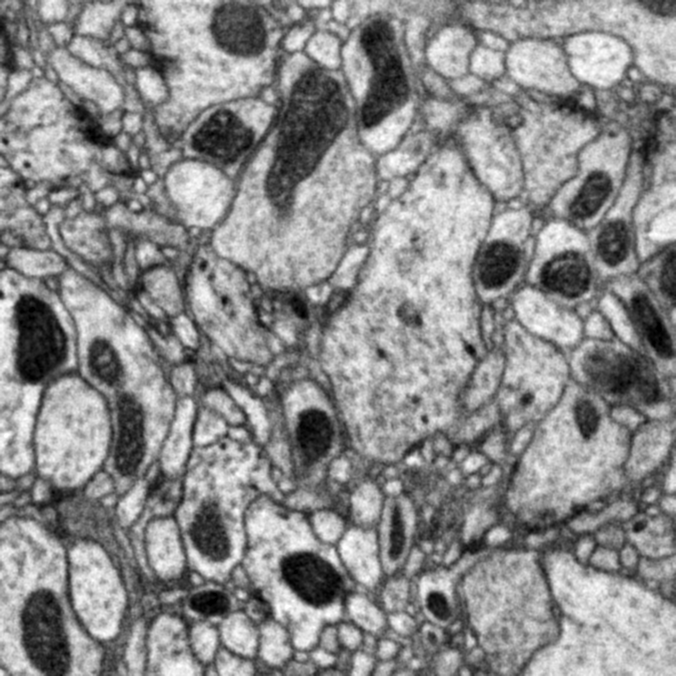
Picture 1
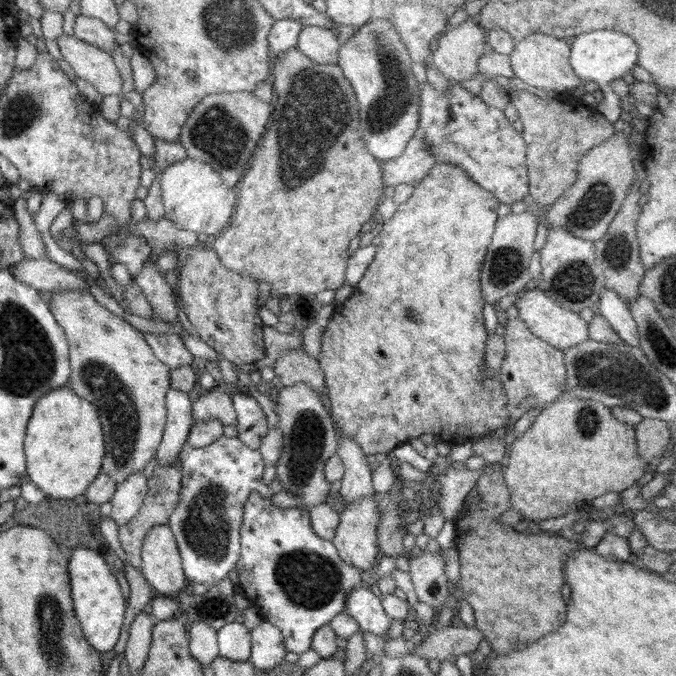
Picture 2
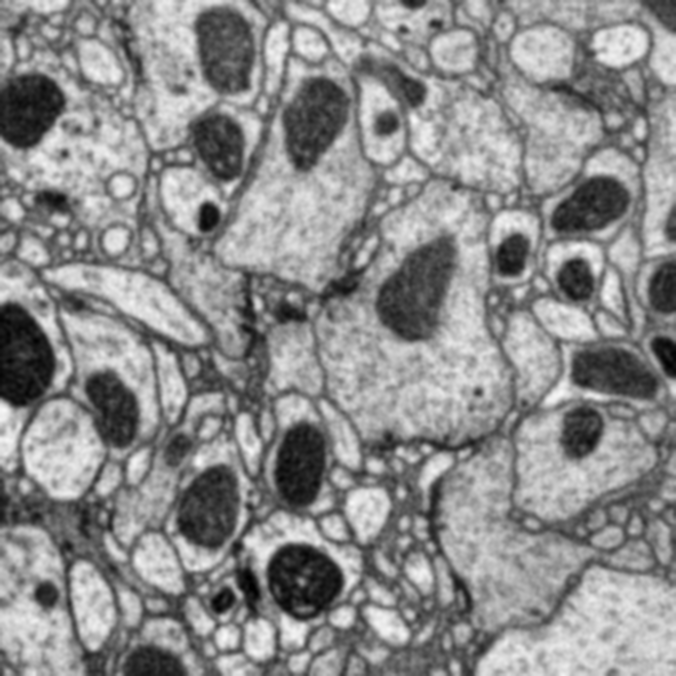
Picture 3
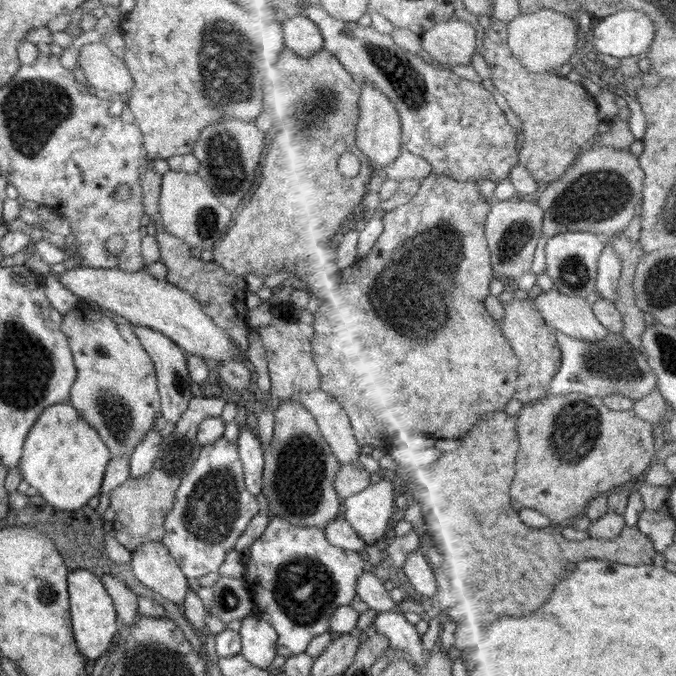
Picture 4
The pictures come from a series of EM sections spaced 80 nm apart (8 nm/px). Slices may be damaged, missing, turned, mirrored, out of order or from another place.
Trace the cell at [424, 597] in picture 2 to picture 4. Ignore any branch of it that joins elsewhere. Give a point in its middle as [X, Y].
[419, 573]

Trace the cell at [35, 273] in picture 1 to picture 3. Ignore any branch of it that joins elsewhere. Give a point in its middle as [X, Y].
[151, 301]

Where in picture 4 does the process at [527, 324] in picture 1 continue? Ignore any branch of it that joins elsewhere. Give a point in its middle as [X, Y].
[571, 316]

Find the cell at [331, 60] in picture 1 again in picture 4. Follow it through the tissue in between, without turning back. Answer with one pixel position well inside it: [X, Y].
[301, 35]

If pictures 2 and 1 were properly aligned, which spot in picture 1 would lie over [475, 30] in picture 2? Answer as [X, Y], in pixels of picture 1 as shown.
[466, 26]

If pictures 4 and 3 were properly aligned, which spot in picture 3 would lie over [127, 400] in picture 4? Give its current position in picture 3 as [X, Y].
[125, 394]

